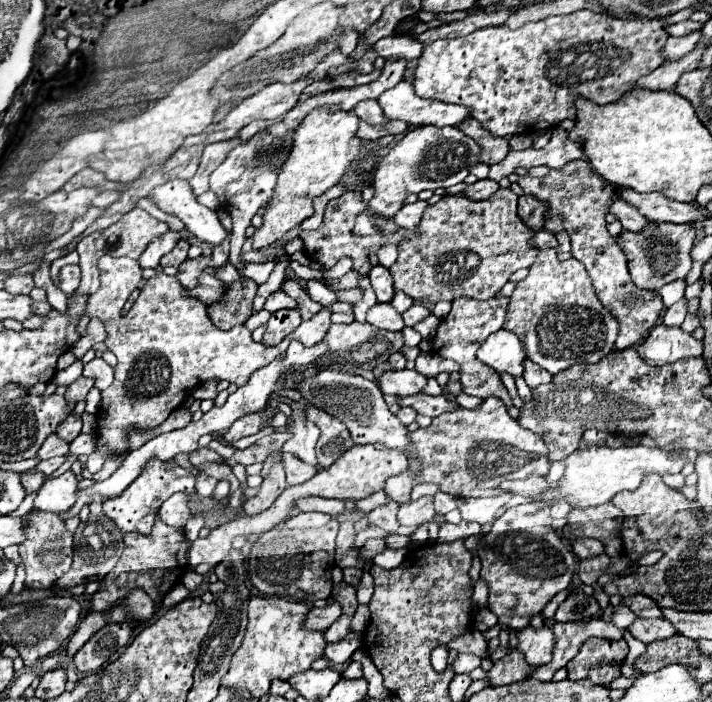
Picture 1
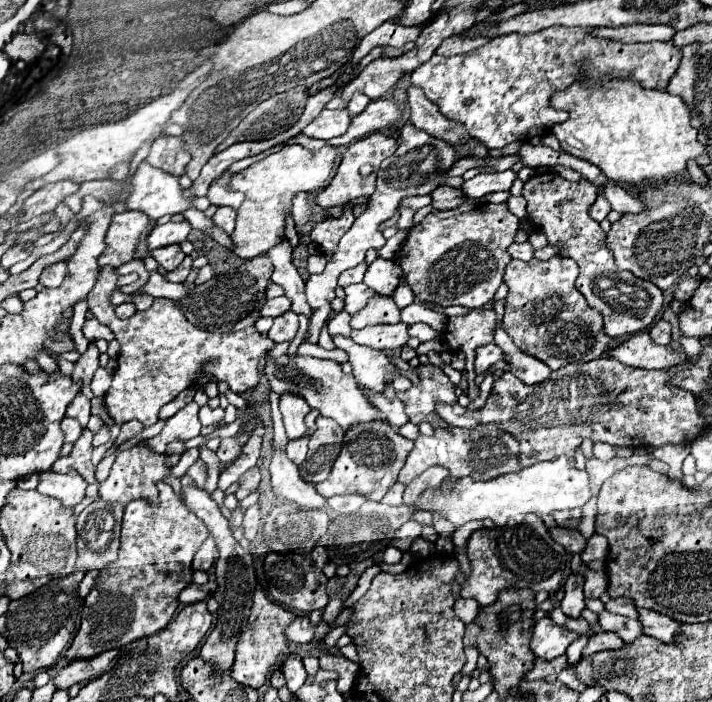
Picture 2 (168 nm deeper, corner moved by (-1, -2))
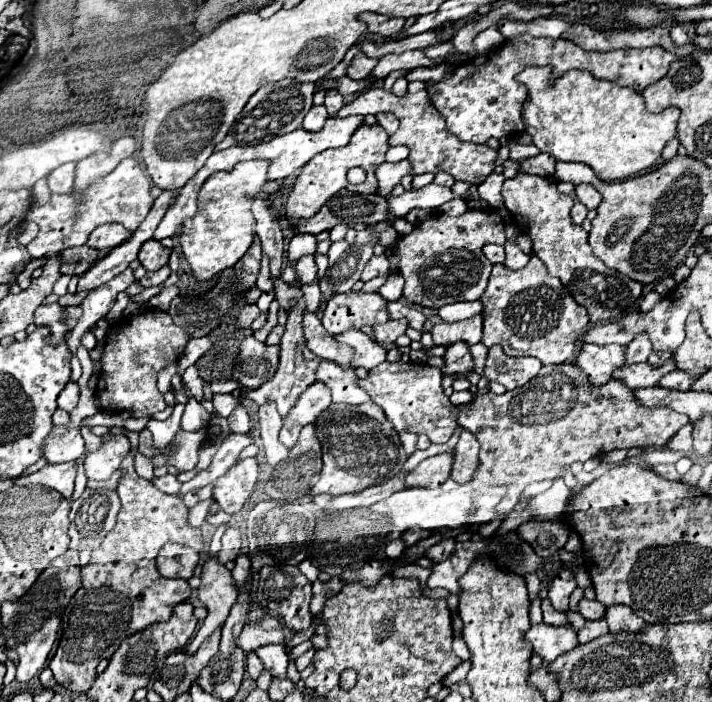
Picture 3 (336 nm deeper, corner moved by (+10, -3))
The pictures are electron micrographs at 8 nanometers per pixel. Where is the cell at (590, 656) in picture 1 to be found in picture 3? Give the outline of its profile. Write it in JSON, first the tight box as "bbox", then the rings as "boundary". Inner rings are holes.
{"bbox":[578,619,608,643],"boundary":[[[600,619],[600,621],[588,621],[588,623],[578,631],[578,641],[580,641],[580,643],[588,643],[588,641],[592,641],[592,639],[604,635],[604,633],[608,633],[608,625],[606,625],[604,619]]]}

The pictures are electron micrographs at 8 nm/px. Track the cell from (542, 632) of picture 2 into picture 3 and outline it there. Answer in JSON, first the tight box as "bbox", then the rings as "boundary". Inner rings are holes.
{"bbox":[526,623,578,663],"boundary":[[[538,623],[528,629],[526,639],[532,643],[534,653],[544,659],[544,663],[554,661],[562,653],[578,647],[578,637],[572,627],[552,627],[546,623]]]}

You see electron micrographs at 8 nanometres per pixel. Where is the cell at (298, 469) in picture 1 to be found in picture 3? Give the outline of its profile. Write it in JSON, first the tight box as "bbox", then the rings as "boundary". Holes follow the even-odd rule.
{"bbox":[280,381,332,449],"boundary":[[[314,381],[296,401],[296,405],[290,409],[290,413],[284,417],[284,427],[280,431],[280,441],[292,449],[292,445],[296,443],[300,429],[308,423],[312,423],[328,405],[332,403],[330,399],[330,389],[320,383]]]}

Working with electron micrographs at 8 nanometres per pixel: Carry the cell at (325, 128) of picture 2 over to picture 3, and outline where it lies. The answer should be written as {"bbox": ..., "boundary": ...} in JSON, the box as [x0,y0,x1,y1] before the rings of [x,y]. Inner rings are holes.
{"bbox":[302,105,328,131],"boundary":[[[314,105],[314,107],[308,111],[308,115],[304,117],[302,127],[304,127],[306,131],[316,131],[316,129],[322,129],[322,125],[324,125],[326,117],[328,117],[328,113],[326,113],[324,105]]]}

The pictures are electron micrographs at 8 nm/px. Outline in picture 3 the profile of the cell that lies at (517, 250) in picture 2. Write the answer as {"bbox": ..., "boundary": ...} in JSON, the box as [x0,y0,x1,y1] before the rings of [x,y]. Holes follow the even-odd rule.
{"bbox":[482,243,504,263],"boundary":[[[488,243],[488,245],[484,245],[484,251],[482,251],[484,255],[486,255],[486,259],[490,261],[490,263],[504,263],[504,247],[502,245],[492,245],[492,243]]]}

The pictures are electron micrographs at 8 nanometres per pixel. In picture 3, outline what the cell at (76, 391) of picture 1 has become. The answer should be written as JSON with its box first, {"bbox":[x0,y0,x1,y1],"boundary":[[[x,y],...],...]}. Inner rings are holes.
{"bbox":[66,267,134,353],"boundary":[[[128,267],[126,271],[122,271],[120,275],[116,275],[112,281],[108,281],[108,285],[102,285],[100,289],[94,289],[86,295],[86,299],[82,301],[82,319],[78,321],[78,325],[66,335],[68,339],[68,347],[72,349],[72,353],[76,353],[76,347],[80,345],[80,339],[82,335],[96,325],[96,321],[100,321],[102,317],[106,317],[106,313],[112,309],[114,301],[116,301],[116,295],[120,291],[126,291],[126,287],[134,283],[134,275],[132,275],[132,269]]]}

